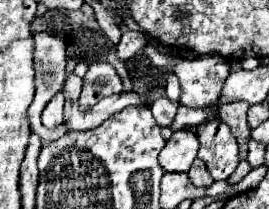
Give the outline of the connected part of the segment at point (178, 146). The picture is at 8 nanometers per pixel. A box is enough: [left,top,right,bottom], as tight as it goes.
[159,130,199,172]

